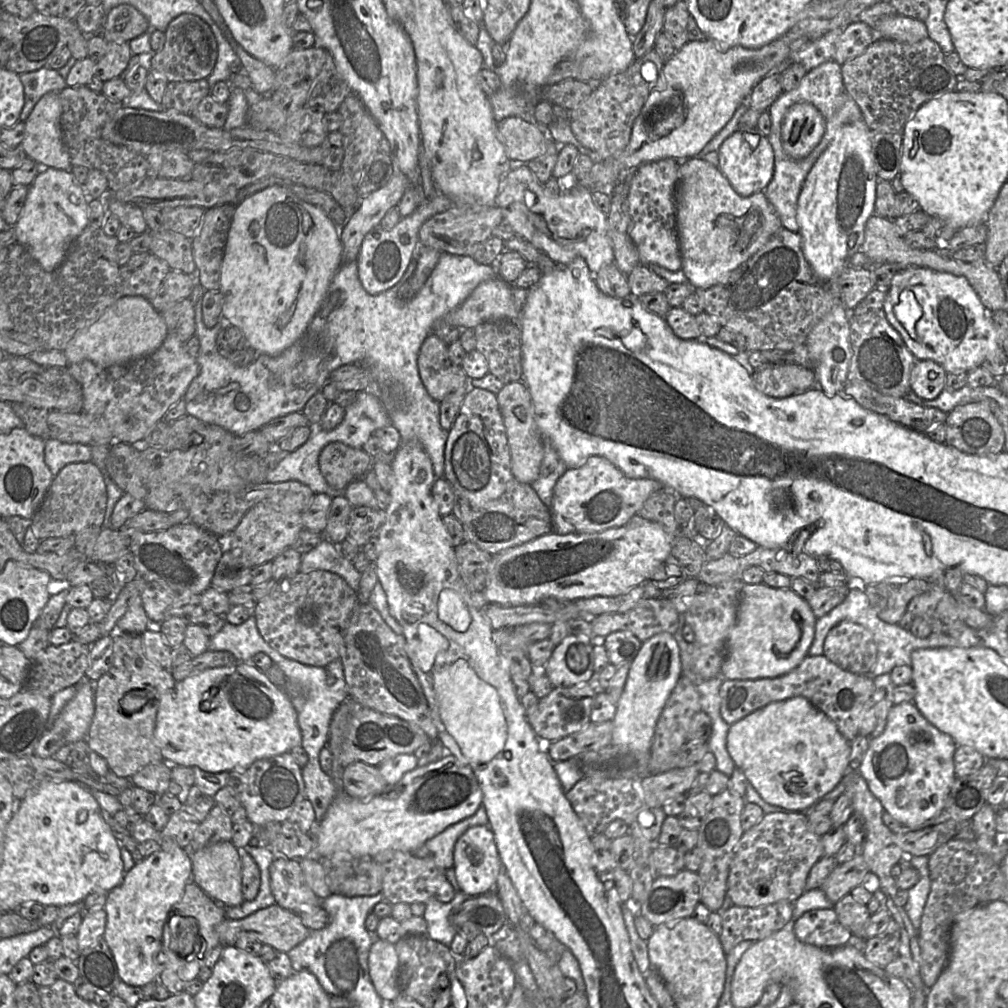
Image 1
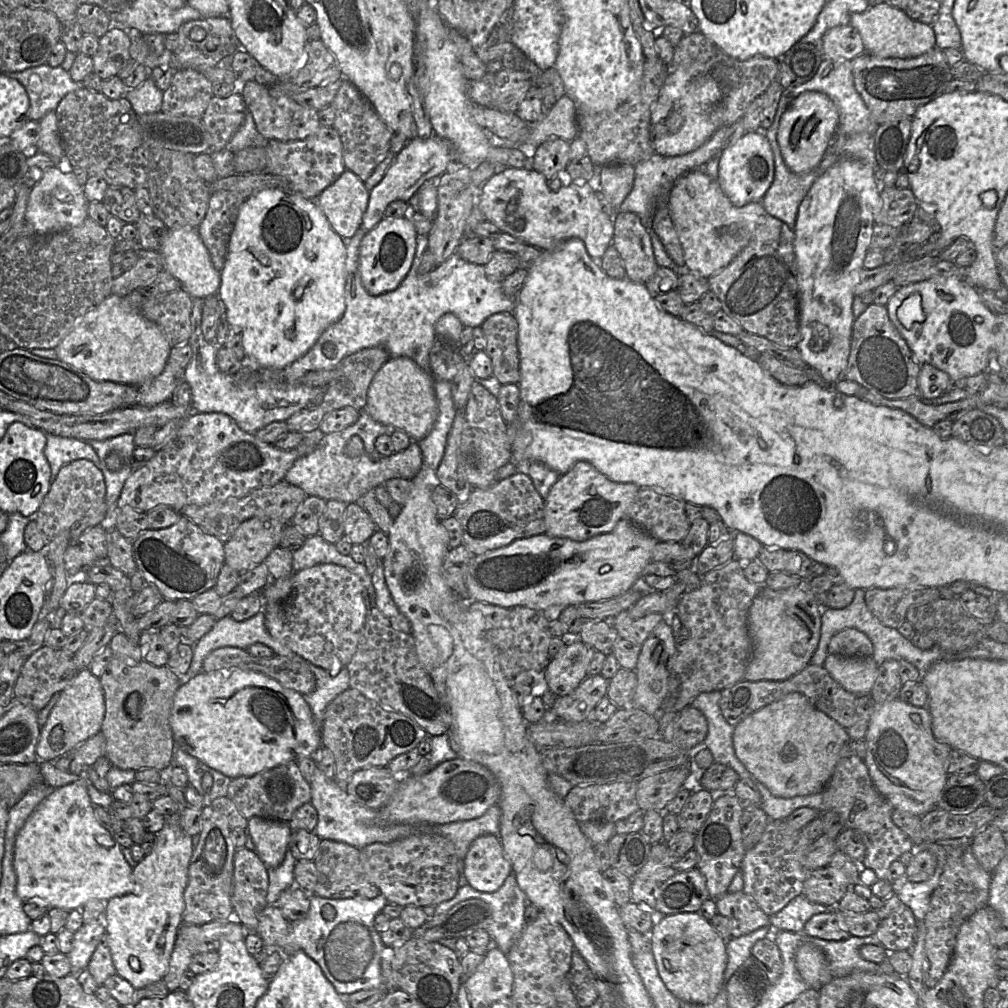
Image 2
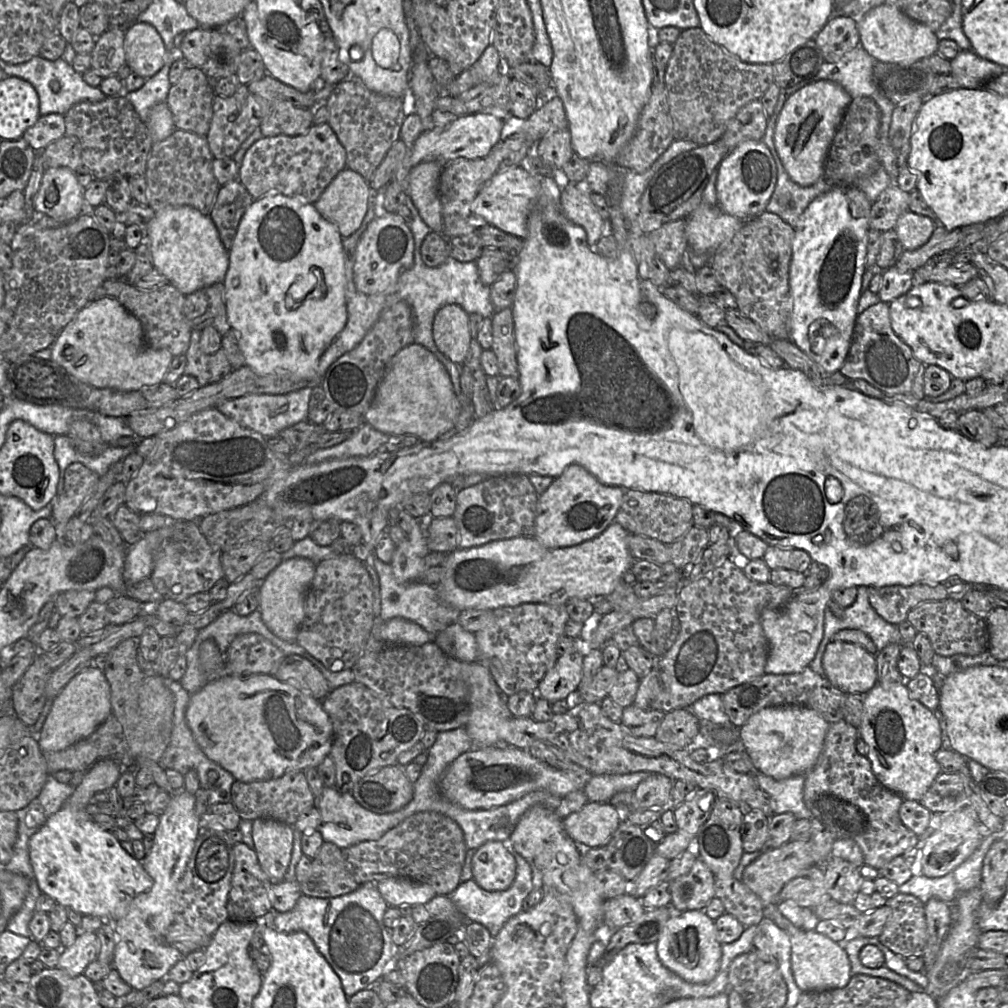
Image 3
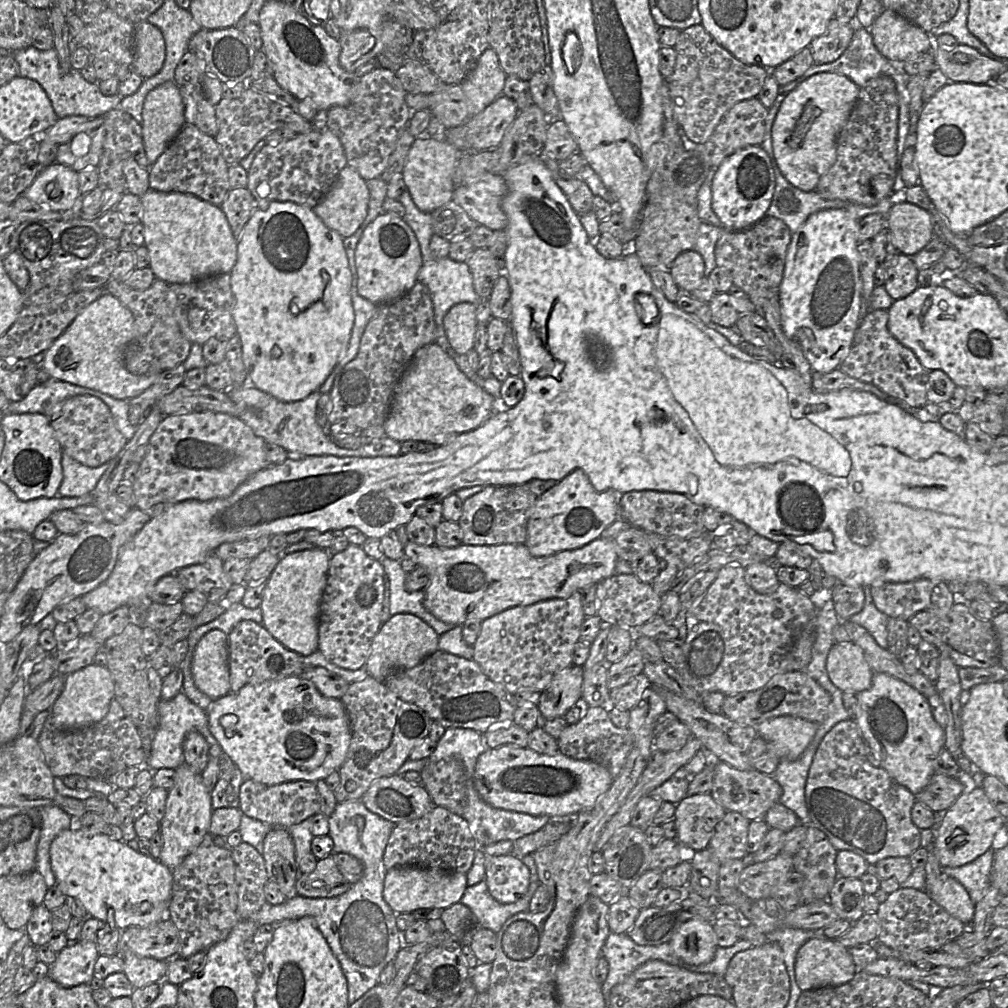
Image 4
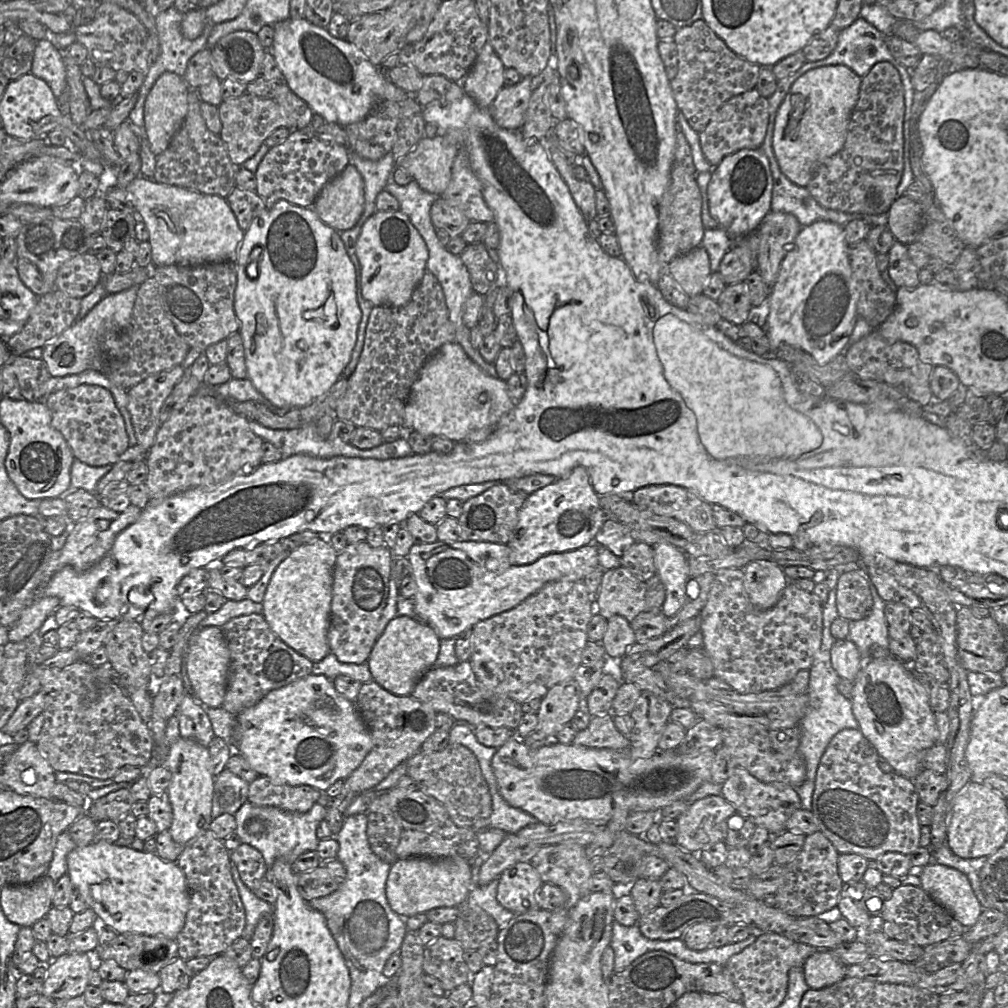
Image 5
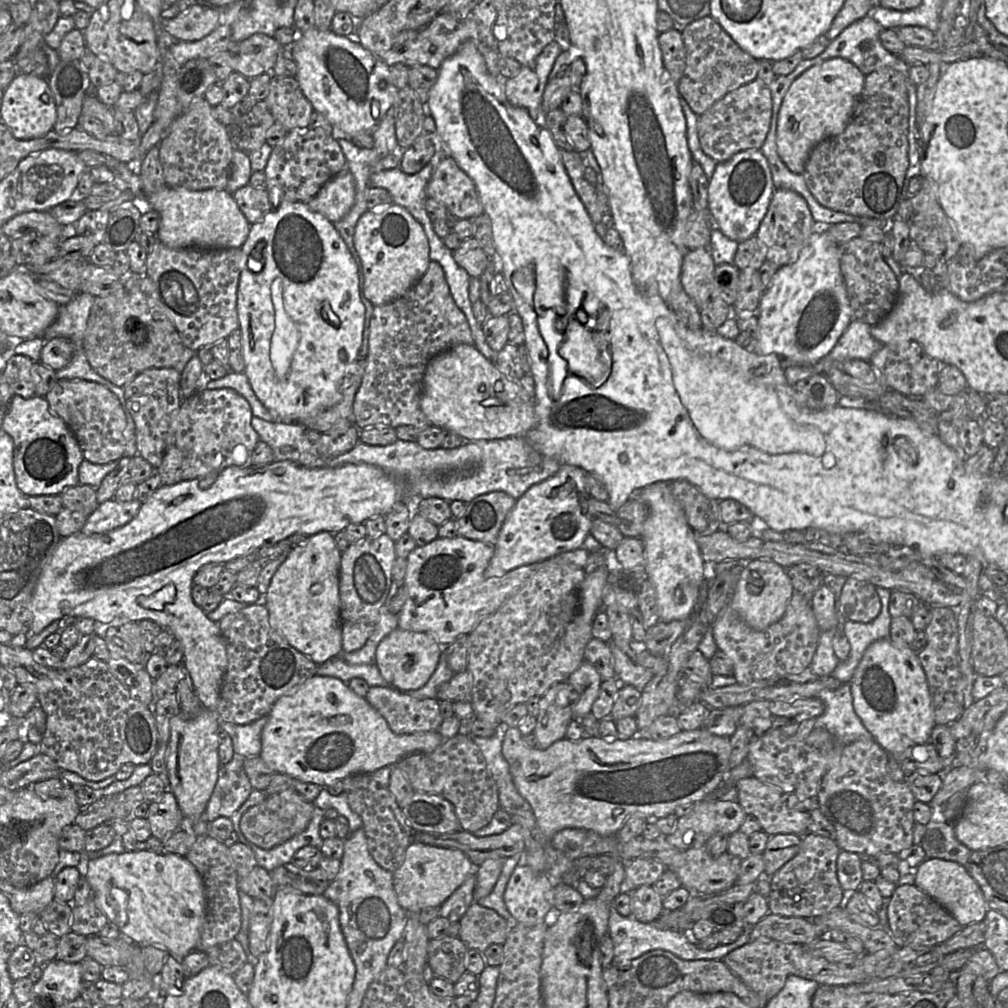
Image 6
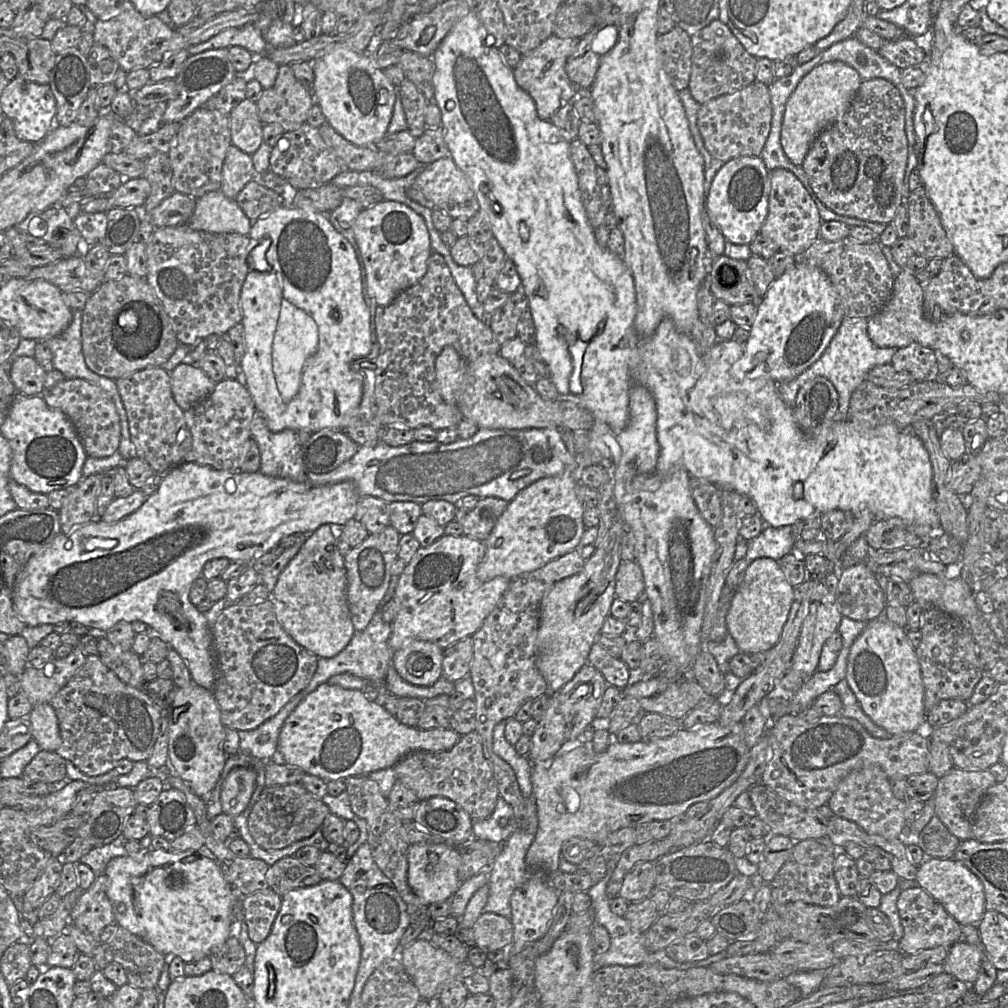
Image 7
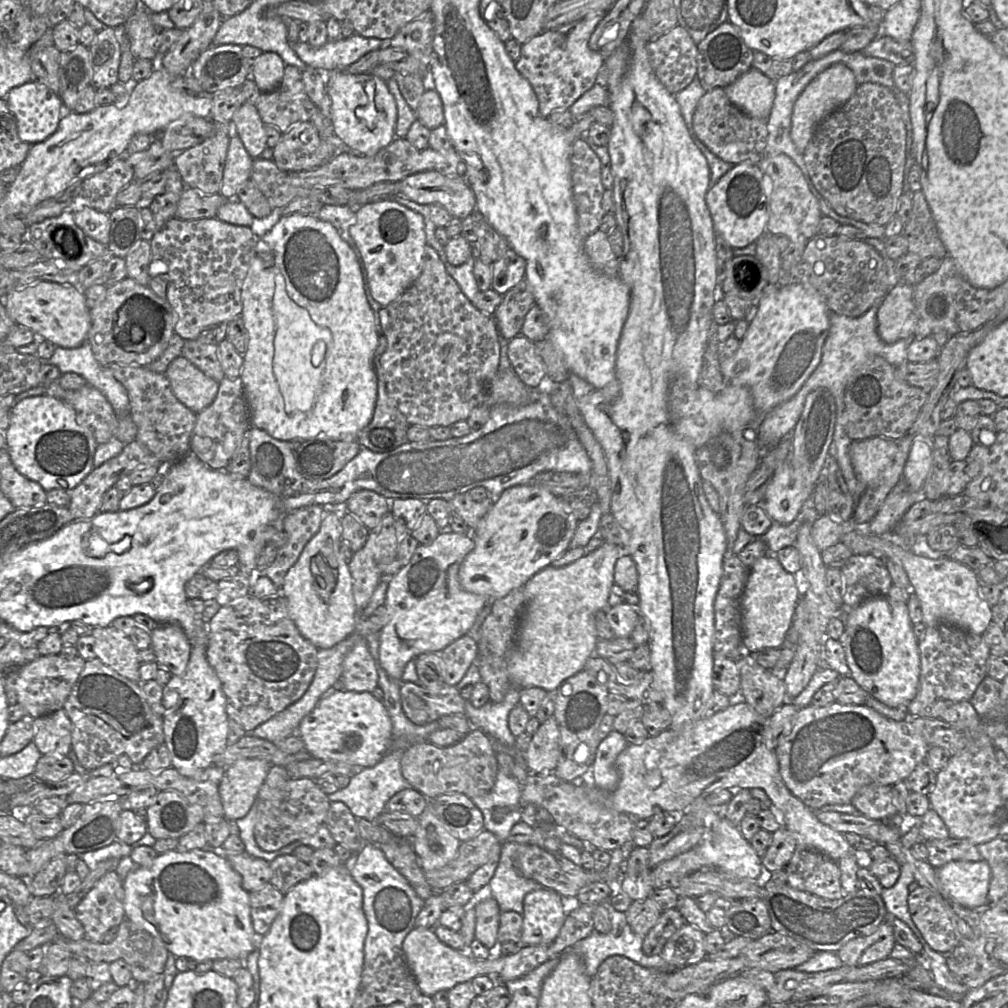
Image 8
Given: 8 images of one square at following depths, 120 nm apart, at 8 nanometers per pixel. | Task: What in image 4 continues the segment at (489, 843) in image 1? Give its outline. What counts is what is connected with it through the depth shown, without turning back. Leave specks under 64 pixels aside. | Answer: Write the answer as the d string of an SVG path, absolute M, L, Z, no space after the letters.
M512 854L489 855L484 865L488 891L498 902L514 903L527 892L530 871L520 858Z

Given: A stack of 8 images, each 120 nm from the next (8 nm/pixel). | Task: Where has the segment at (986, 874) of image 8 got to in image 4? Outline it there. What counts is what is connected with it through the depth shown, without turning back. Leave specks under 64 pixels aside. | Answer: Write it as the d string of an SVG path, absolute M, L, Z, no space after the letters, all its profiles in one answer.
M941 875L932 887L932 891L927 894L963 924L971 924L975 914L975 904L959 881Z

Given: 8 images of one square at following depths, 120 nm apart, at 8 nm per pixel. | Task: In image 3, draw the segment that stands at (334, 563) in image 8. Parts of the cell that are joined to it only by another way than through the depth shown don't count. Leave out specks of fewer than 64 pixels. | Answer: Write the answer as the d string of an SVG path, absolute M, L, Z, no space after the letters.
M303 557L283 560L259 585L259 611L262 620L282 640L296 643L299 627L305 617L306 594L315 575L316 565Z

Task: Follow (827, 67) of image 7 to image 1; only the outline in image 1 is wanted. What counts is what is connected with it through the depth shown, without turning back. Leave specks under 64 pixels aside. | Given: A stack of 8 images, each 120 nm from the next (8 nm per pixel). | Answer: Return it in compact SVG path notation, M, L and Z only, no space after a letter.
M794 104L787 111L781 126L785 153L795 160L807 157L821 141L825 129L826 119L813 104Z

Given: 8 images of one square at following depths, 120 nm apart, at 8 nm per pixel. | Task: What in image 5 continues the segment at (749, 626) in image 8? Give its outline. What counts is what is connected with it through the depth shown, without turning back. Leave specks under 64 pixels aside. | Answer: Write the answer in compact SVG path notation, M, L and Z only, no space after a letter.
M750 562L743 568L743 573L748 597L760 610L774 607L790 582L783 568L770 562Z

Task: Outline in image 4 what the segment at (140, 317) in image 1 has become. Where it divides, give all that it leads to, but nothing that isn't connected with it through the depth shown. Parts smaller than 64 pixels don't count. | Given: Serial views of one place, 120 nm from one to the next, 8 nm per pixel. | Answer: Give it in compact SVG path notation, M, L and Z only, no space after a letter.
M105 292L84 308L45 352L42 381L49 378L100 391L113 398L130 400L149 388L159 374L135 375L124 364L124 353L135 338L132 312Z

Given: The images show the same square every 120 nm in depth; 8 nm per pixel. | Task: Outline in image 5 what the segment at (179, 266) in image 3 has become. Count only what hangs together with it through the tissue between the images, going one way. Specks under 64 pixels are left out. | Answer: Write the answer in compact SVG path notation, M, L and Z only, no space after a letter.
M144 176L135 178L126 191L130 194L134 211L142 217L149 231L151 267L235 263L245 232L239 227L226 198L157 183Z

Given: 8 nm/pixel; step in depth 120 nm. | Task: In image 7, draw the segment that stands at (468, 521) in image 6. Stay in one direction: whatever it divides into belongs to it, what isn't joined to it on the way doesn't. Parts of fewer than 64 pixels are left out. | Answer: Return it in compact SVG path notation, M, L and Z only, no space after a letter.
M480 498L472 509L456 508L454 519L462 526L464 535L484 542L507 505L501 498Z

